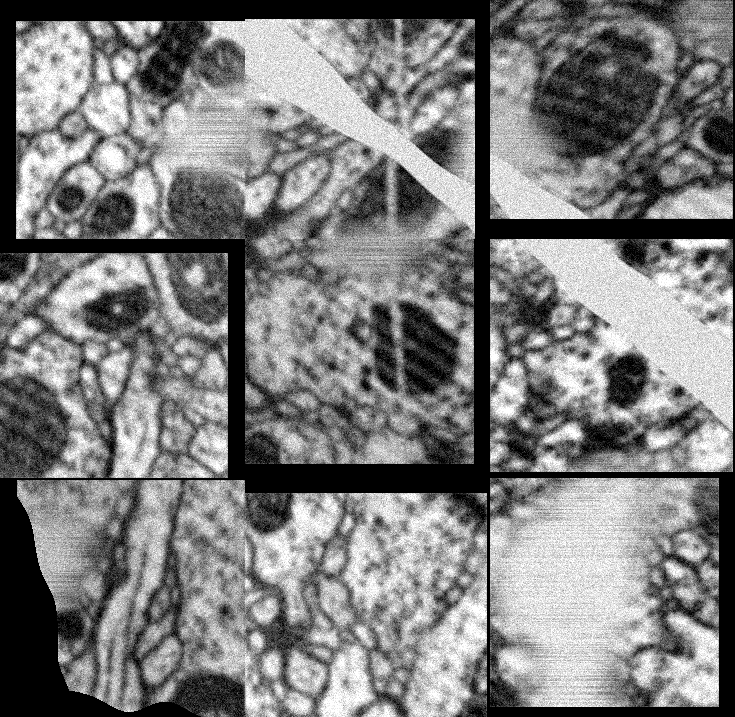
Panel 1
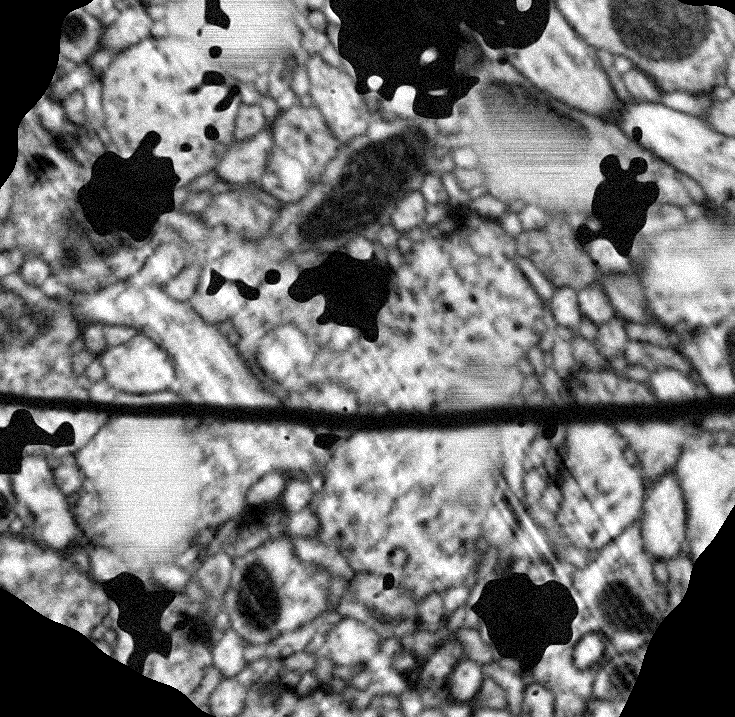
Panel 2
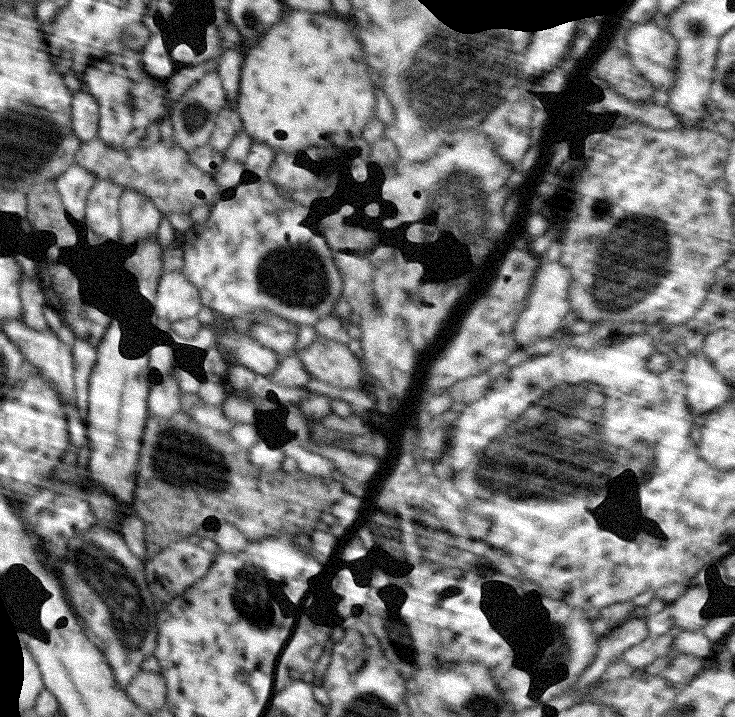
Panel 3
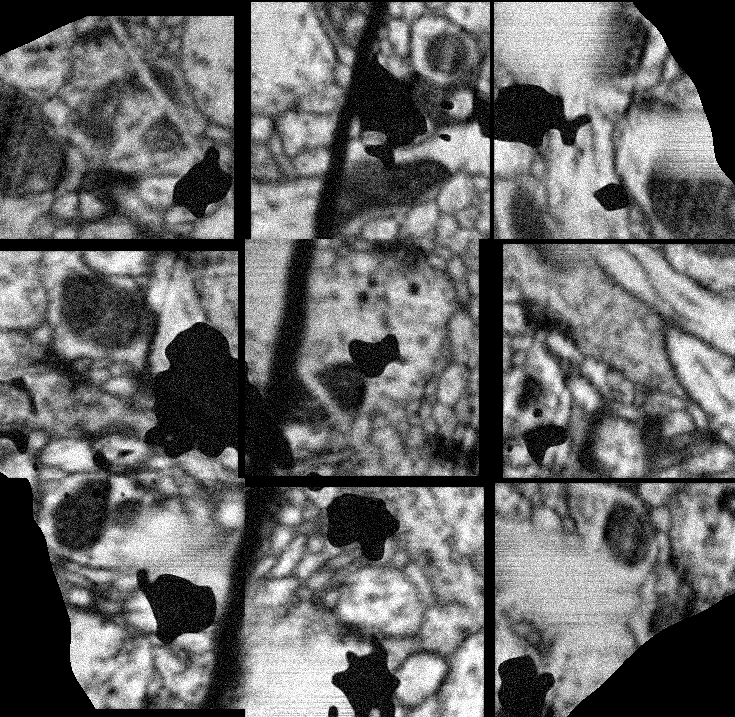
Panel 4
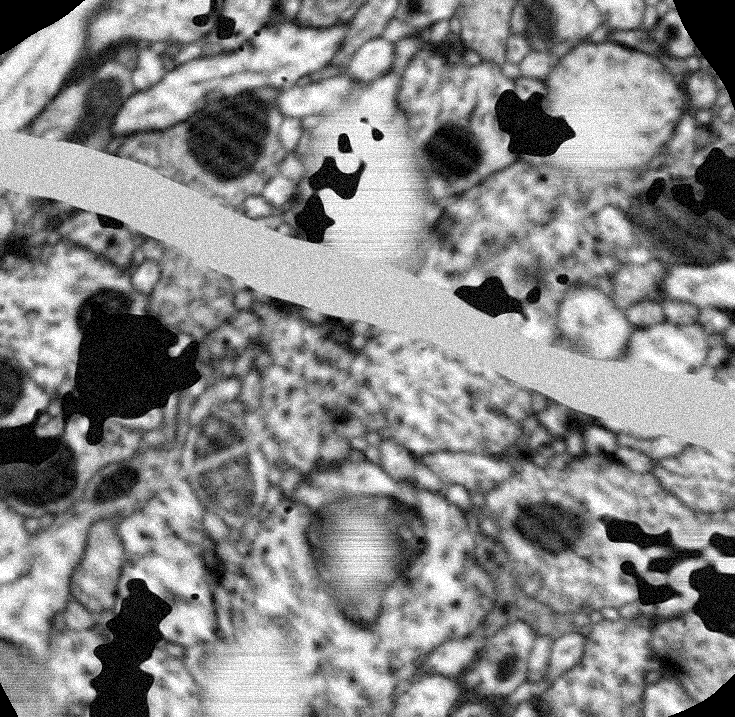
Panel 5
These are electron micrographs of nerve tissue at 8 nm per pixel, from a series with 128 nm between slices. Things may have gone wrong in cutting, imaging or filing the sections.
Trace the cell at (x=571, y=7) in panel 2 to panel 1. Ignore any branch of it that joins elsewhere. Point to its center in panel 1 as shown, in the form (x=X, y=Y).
(x=20, y=453)

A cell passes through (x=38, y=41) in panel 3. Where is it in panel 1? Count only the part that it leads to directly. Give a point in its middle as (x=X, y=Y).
(x=27, y=83)

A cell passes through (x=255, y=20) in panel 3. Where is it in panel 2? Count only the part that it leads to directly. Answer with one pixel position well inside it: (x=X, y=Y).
(x=77, y=35)

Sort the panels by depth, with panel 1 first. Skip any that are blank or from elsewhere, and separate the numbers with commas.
1, 4, 2, 5, 3

